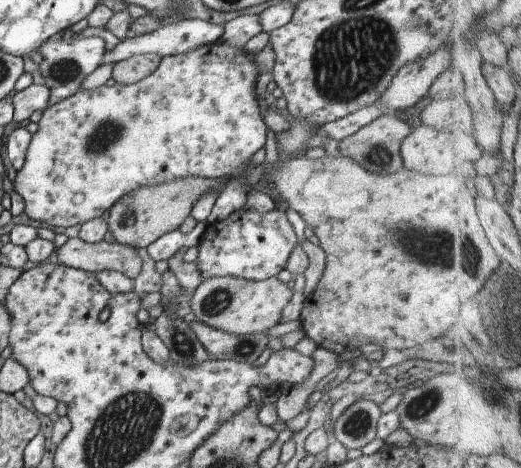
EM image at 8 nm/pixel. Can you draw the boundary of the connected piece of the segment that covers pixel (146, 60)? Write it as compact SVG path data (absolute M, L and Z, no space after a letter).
M153 54L136 55L113 64L110 77L120 84L132 84L153 73L161 57Z

